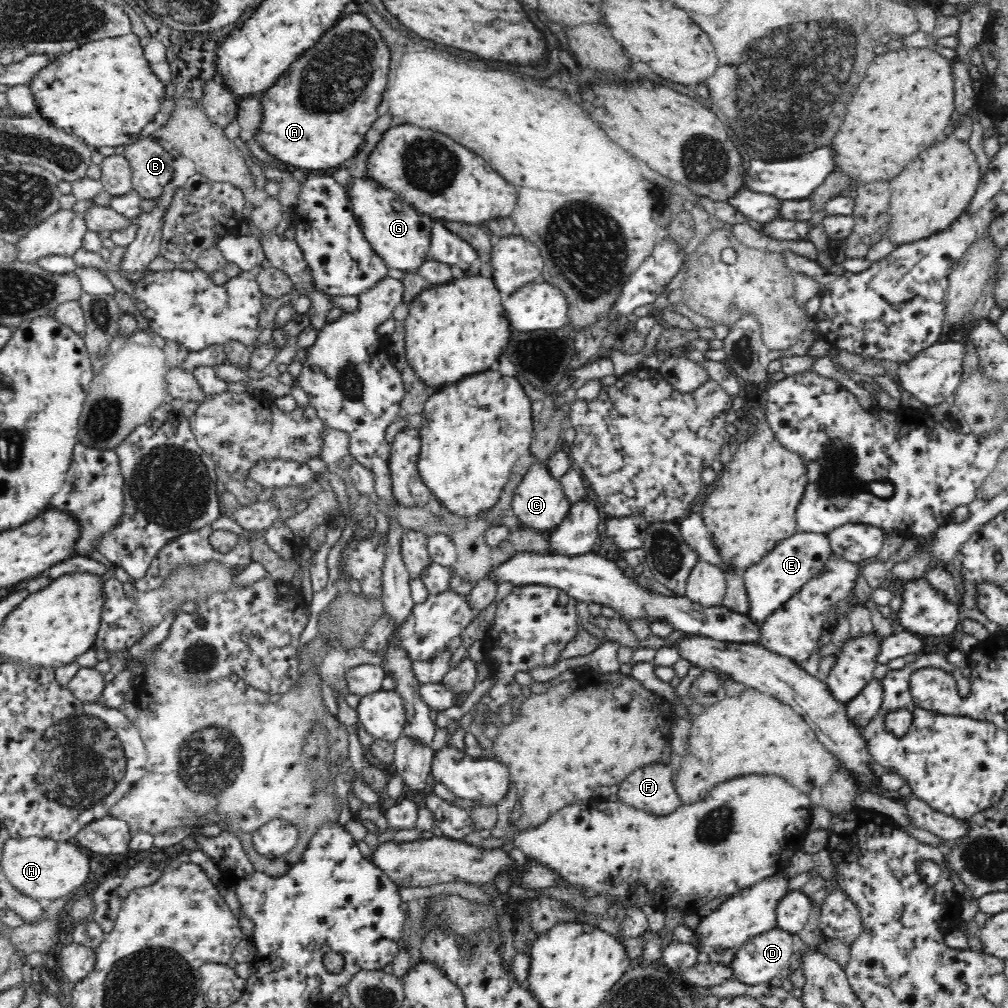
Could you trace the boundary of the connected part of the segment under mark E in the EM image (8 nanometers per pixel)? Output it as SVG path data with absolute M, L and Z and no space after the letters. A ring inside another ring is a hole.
M798 532L783 540L762 561L742 572L742 583L745 585L748 597L748 610L744 616L748 617L752 624L760 626L820 570L821 563L831 551L825 534Z

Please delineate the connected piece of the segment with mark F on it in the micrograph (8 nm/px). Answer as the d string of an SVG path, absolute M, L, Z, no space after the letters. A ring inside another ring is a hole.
M644 763L613 790L613 797L646 813L669 816L683 804L675 787L675 763Z

